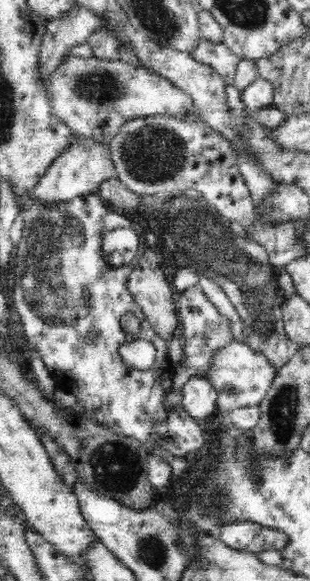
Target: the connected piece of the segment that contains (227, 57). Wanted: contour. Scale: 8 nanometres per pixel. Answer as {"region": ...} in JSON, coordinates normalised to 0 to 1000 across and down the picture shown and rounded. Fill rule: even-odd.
{"region":[[[652,64],[616,95],[626,103],[687,117],[723,136],[729,146],[755,146],[761,120],[777,100],[761,96],[719,72],[690,76]]]}

